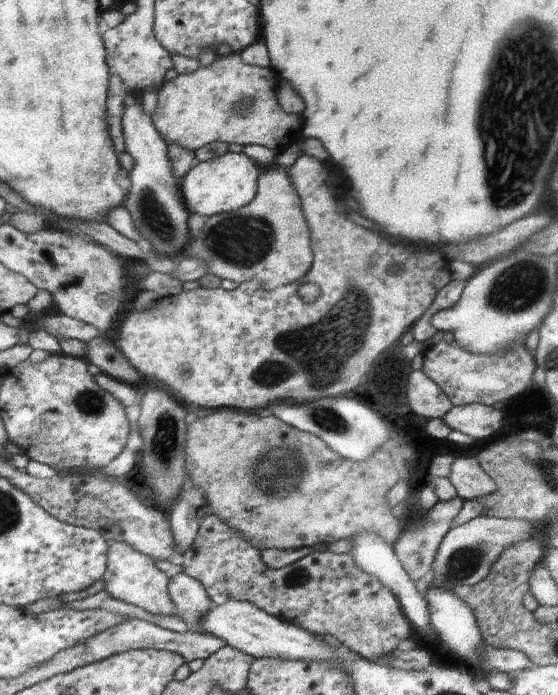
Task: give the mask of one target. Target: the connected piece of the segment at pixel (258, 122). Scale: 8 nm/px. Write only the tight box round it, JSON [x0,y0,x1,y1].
[151,53,303,152]

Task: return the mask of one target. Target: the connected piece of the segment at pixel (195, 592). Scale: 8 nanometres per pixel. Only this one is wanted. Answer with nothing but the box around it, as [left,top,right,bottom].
[167,571,214,633]

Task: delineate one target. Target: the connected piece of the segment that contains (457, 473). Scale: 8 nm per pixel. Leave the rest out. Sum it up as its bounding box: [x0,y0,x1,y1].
[448,457,497,501]

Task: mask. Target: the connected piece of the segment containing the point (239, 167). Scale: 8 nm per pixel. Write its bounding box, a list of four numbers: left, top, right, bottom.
[179,151,260,217]

